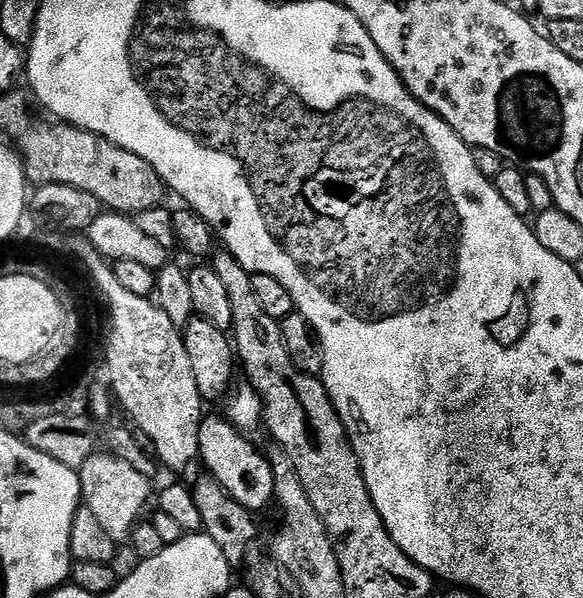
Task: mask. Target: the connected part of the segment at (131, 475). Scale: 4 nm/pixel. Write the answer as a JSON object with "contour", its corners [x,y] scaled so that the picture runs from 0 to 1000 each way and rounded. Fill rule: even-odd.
{"contour":[[[165,758],[154,761],[146,778],[136,783],[136,809],[142,819],[141,846],[166,865],[166,871],[180,883],[180,891],[201,911],[211,911],[223,903],[225,888],[240,873],[245,846],[261,839],[259,806],[254,796],[235,791],[228,778],[214,778],[201,763],[189,758]],[[177,759],[177,761],[175,761]]]}

